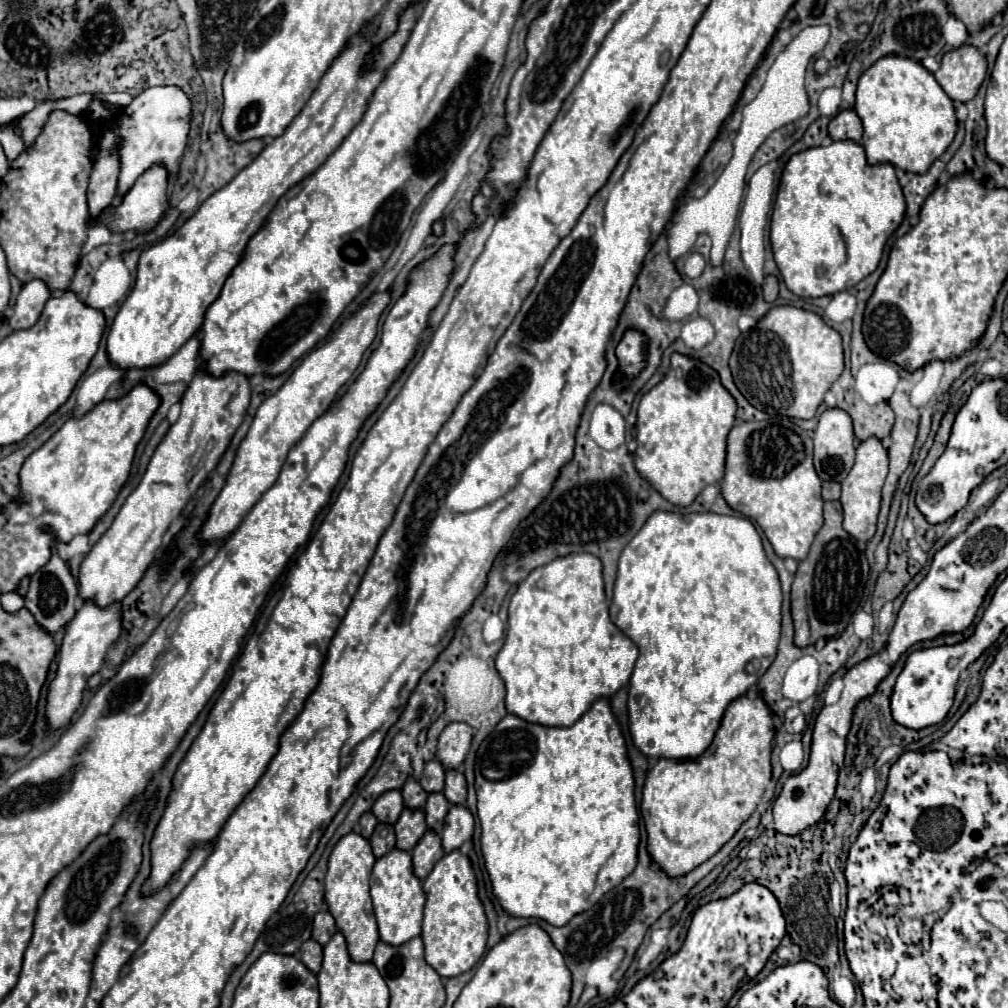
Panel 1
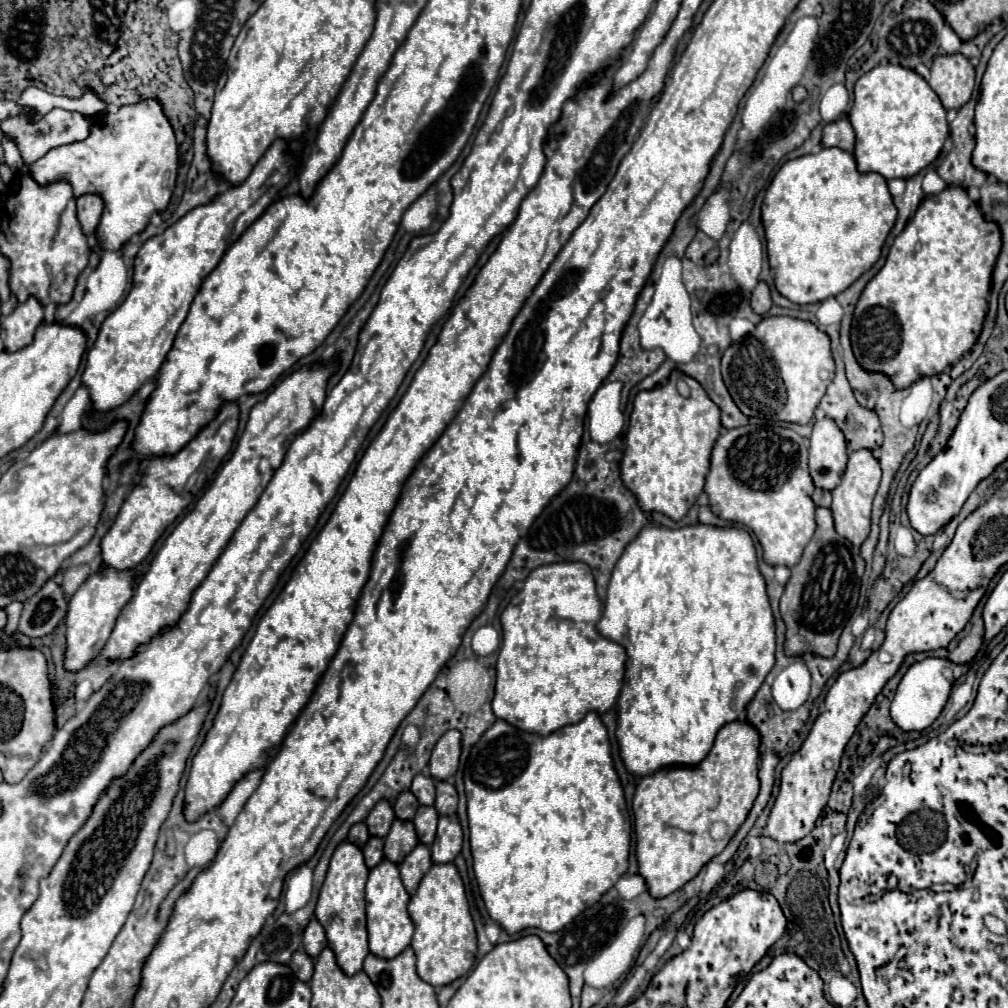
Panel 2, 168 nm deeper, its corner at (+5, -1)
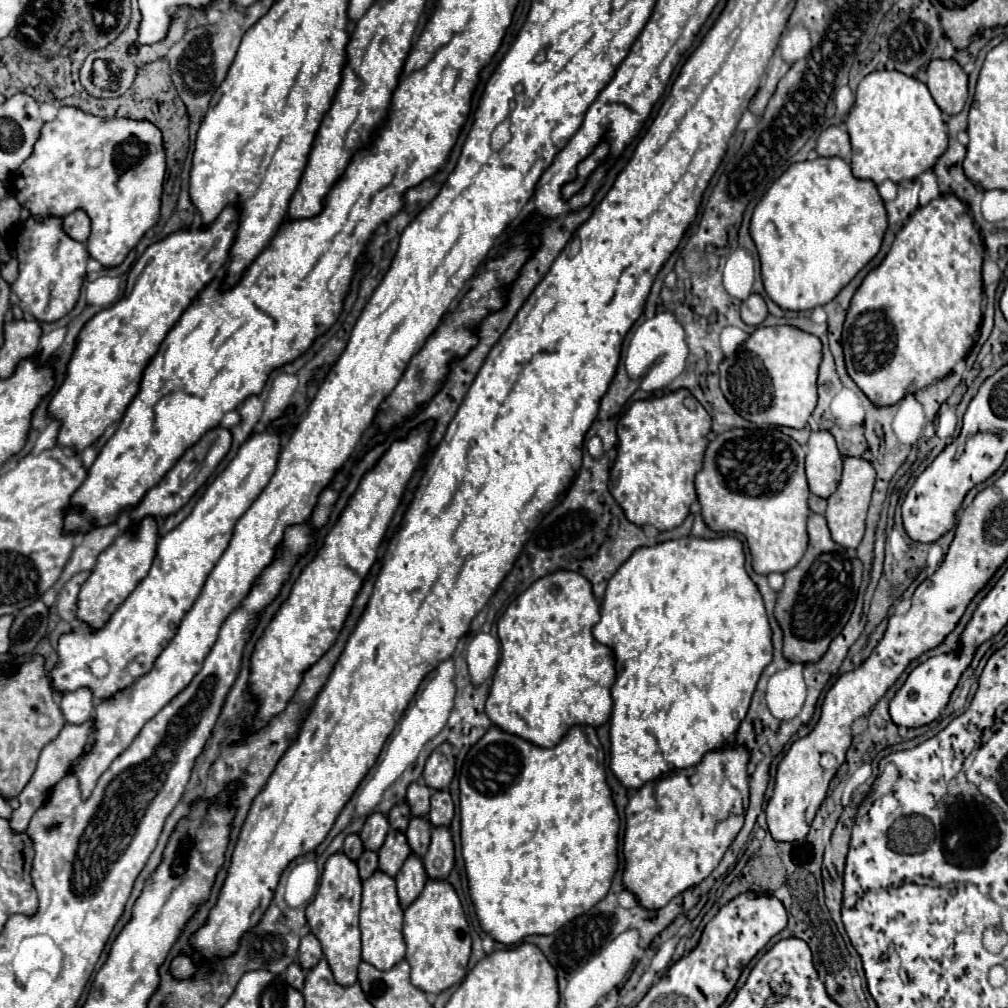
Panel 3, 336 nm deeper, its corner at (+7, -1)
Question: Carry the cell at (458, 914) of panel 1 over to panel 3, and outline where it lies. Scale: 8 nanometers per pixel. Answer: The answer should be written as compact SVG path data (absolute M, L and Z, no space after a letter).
M428 878L420 896L404 910L404 940L406 960L412 966L410 976L416 988L440 994L462 982L472 950L472 938L460 898L448 880Z

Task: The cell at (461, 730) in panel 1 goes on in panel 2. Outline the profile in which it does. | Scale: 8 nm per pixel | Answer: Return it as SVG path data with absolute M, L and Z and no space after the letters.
M448 730L432 750L430 758L430 776L434 780L448 780L456 774L460 760L460 732Z

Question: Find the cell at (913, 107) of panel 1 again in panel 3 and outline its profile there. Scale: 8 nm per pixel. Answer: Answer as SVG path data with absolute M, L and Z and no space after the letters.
M876 70L862 78L846 128L852 142L852 174L874 184L918 178L948 146L948 128L926 84L898 70Z

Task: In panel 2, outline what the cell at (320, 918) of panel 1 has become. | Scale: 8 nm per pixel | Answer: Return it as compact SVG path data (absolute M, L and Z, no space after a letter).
M312 918L310 924L306 926L306 930L304 930L304 938L302 938L302 944L304 944L304 950L306 950L306 954L308 954L310 958L316 958L316 956L328 946L328 942L326 942L326 934L324 934L324 928L322 928L322 924L320 924L316 918Z

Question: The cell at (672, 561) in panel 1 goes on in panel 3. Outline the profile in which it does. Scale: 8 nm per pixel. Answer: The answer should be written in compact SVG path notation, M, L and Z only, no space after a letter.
M684 536L678 540L666 540L654 546L642 546L632 552L632 556L616 570L616 574L610 578L606 596L600 610L600 622L592 628L592 634L598 642L612 648L616 656L616 682L612 684L612 700L614 710L610 718L610 768L616 774L616 778L626 788L640 788L648 780L656 780L658 776L664 776L672 770L690 768L696 766L702 756L710 750L716 750L724 746L726 742L734 742L734 734L738 730L738 724L744 720L752 694L756 690L756 682L762 674L762 670L772 662L772 630L768 624L768 616L764 610L764 602L760 596L758 586L752 582L752 578L746 572L746 558L744 558L744 546L736 536L720 536L720 538L696 538L696 536Z

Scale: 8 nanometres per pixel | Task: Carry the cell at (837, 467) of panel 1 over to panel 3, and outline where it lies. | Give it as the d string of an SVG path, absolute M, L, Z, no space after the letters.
M828 430L812 432L806 446L806 476L810 490L816 496L828 498L832 492L836 492L842 476L842 454Z

